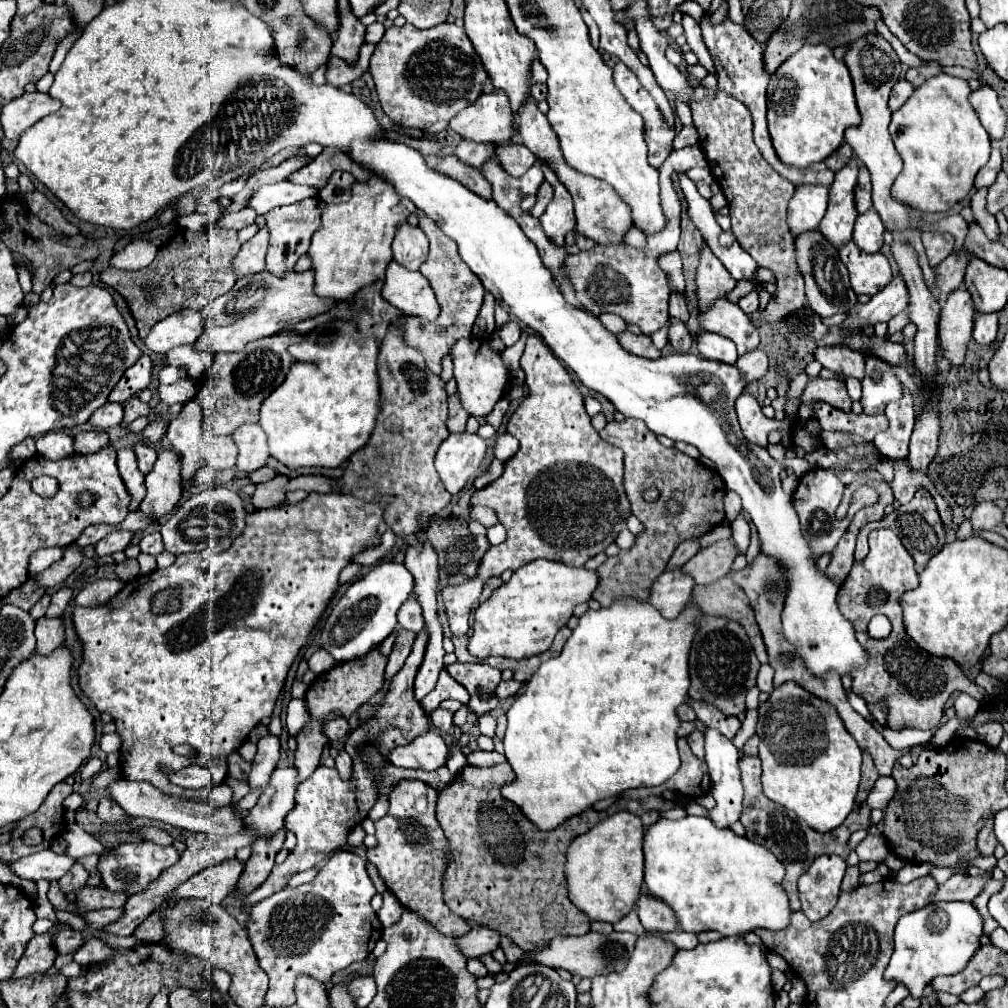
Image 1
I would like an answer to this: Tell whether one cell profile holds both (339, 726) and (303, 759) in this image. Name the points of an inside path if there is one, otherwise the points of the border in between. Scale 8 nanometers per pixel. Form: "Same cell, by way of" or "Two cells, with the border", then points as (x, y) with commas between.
Two cells, with the border (324, 722), (324, 726), (323, 728), (321, 728), (321, 730), (322, 733), (325, 735), (325, 738), (329, 739), (329, 742)

